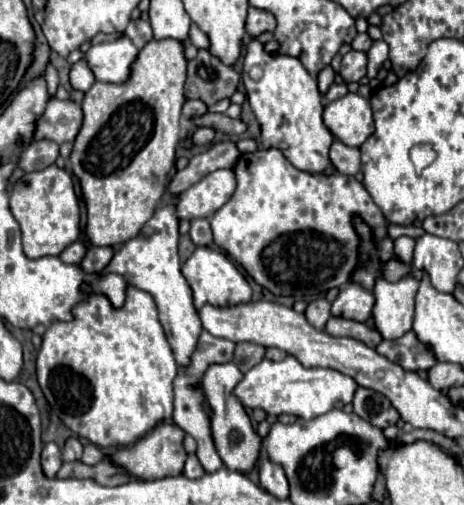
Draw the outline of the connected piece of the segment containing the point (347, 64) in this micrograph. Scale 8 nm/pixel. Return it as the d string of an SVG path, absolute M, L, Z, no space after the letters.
M350 51L342 57L342 65L340 65L340 77L344 79L344 83L352 83L352 81L360 81L366 75L366 53L360 51Z

